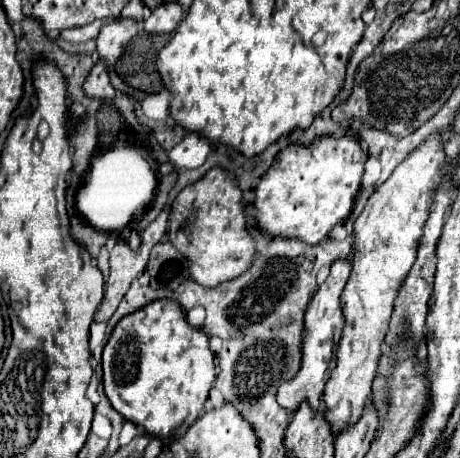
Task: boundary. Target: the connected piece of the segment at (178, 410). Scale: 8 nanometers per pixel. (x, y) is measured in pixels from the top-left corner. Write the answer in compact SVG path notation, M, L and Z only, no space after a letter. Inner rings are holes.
M171 298L153 300L123 316L103 350L103 386L111 406L157 438L169 438L199 418L215 376L209 334L191 326L181 304Z

